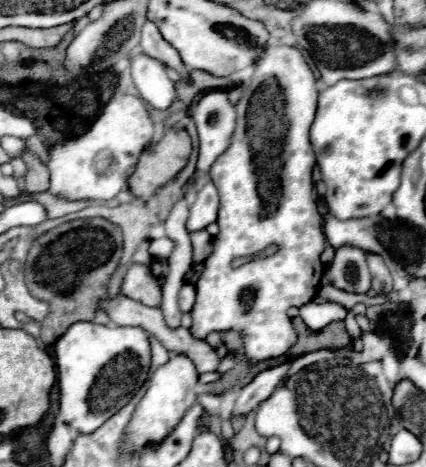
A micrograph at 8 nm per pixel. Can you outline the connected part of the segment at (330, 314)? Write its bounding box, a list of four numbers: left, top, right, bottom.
[300,303,346,331]

